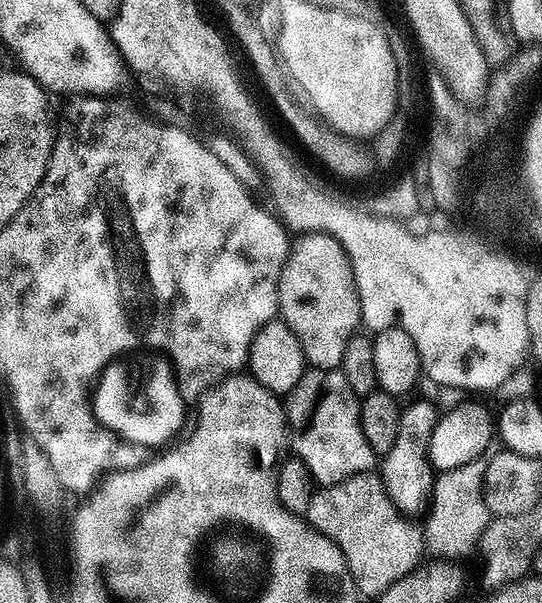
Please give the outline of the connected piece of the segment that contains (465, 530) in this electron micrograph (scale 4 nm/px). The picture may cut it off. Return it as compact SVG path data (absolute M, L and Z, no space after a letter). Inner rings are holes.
M487 460L471 461L462 467L443 470L432 484L432 500L426 511L428 522L423 522L425 554L432 559L461 559L479 546L486 531L490 514L484 498L484 476Z

